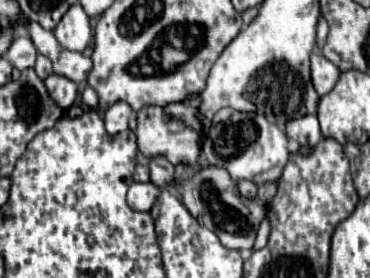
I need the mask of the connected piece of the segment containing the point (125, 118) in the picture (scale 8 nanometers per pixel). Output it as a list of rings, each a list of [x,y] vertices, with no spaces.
[[[123,101],[115,103],[113,107],[109,107],[105,111],[105,129],[107,129],[107,133],[115,135],[115,133],[125,131],[129,127],[131,113],[133,113],[133,109],[127,103],[123,103]]]

